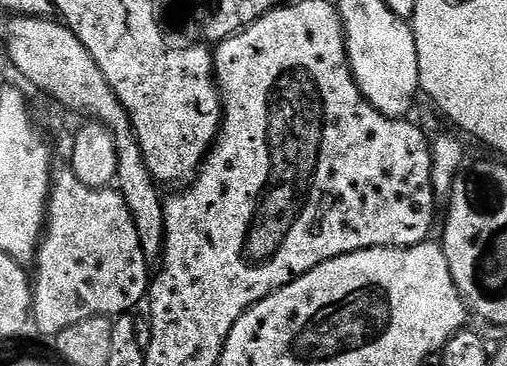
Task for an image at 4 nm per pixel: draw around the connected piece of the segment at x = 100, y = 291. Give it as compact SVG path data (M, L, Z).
M63 169L63 171L56 170L54 172L51 197L47 201L47 222L45 224L43 238L39 241L38 252L33 260L34 267L33 327L36 327L41 334L48 335L48 337L59 335L65 329L69 329L69 325L77 325L77 321L89 321L89 317L97 317L98 315L118 317L134 312L136 310L134 307L142 299L144 302L149 295L149 271L147 275L149 261L141 249L141 241L137 241L137 225L133 225L133 213L129 213L129 205L125 205L125 197L121 197L118 189L108 189L106 187L93 189L89 185L81 185L81 181L77 181L77 177L69 169Z

